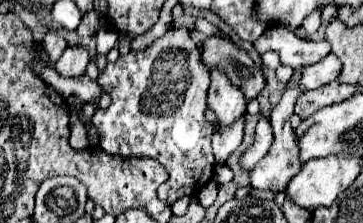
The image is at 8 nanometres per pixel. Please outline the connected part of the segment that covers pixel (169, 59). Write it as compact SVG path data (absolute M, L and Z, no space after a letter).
M172 25L144 51L130 51L128 55L120 55L114 63L108 63L106 69L98 75L98 85L112 99L108 109L98 109L92 117L92 123L100 133L100 147L106 153L120 157L156 159L168 171L168 181L162 183L156 191L160 201L172 205L184 195L196 195L212 179L214 157L210 139L214 133L214 125L204 117L208 109L206 91L210 85L210 77L206 65L200 63L200 45L192 41L186 25Z

